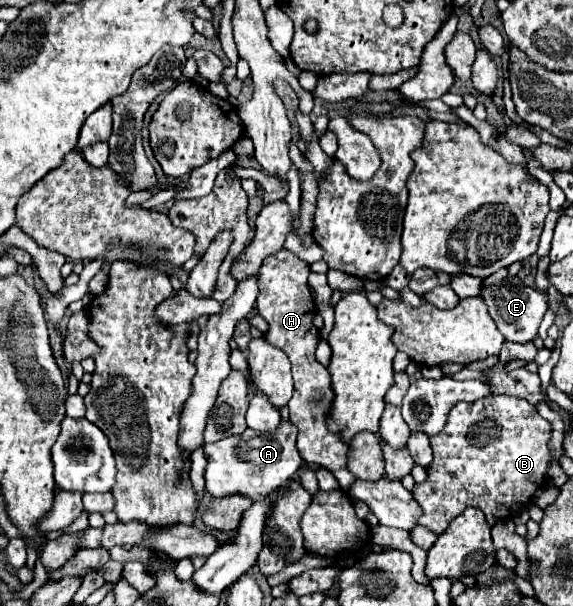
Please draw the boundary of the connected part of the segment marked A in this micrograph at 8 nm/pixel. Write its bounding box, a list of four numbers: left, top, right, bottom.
[204,421,302,497]

